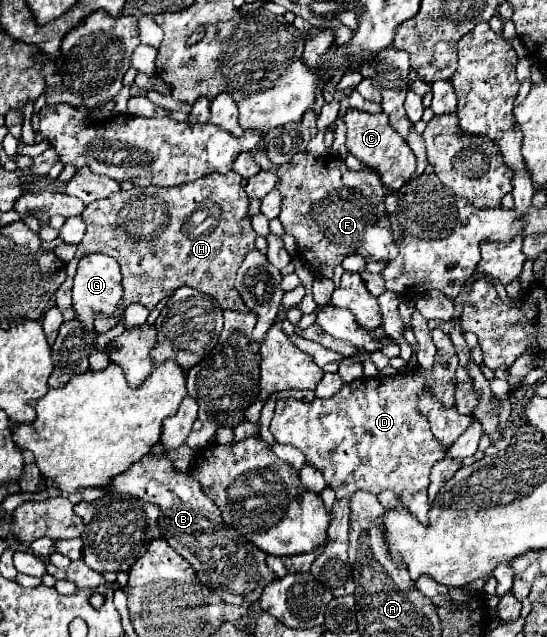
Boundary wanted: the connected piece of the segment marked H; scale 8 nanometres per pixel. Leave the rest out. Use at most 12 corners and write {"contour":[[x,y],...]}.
{"contour":[[238,175],[134,187],[90,203],[80,257],[120,263],[124,299],[154,309],[184,285],[246,309],[236,271],[254,249]]}

